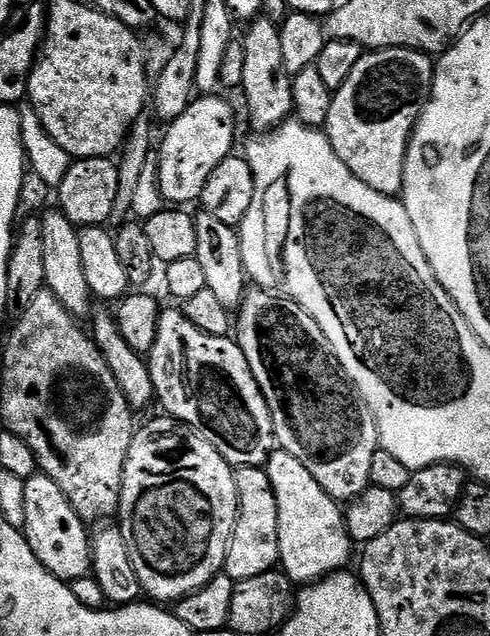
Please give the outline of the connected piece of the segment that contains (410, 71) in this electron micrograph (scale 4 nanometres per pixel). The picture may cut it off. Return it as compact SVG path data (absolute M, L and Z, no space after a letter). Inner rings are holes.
M381 48L364 51L361 62L345 81L341 90L333 93L329 106L329 118L325 131L337 158L365 182L365 186L377 190L377 194L398 197L403 190L405 158L411 135L423 108L431 99L431 80L435 76L433 60L426 52L414 52L412 48Z

